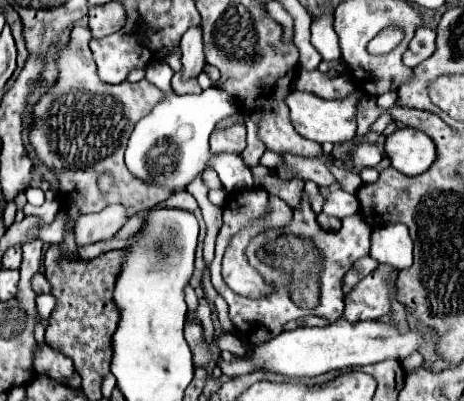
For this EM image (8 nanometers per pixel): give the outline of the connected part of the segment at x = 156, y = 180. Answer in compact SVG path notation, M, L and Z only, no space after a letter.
M154 61L146 67L146 79L158 89L162 89L164 97L146 117L142 117L136 123L128 139L126 167L130 169L130 173L150 185L158 185L164 189L186 189L198 175L202 175L208 167L212 167L216 173L222 175L224 189L228 193L254 187L252 173L244 165L240 155L234 153L214 155L210 153L208 147L208 137L214 131L216 123L224 117L238 113L236 99L218 87L210 87L200 95L176 95L171 87L173 75L174 71L166 61Z

